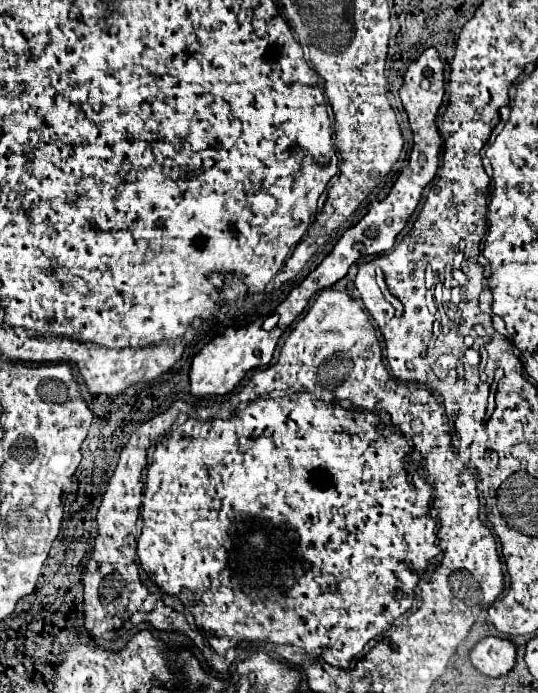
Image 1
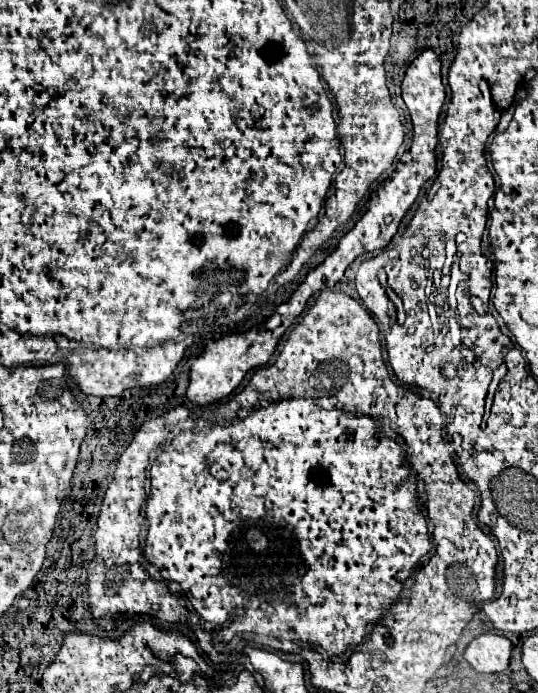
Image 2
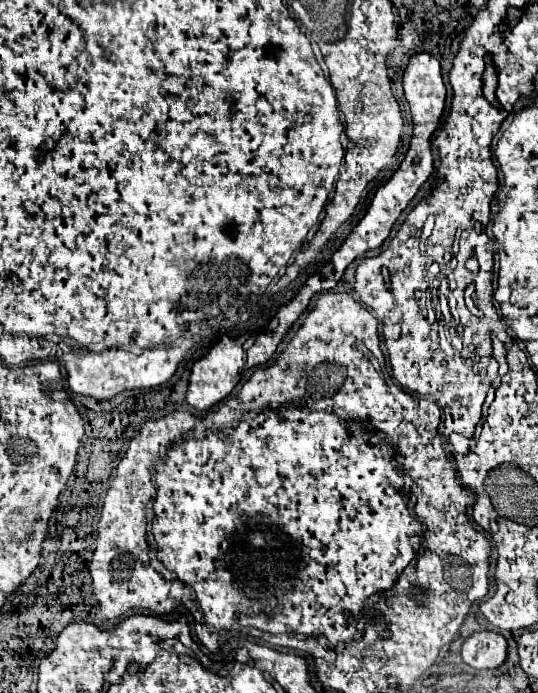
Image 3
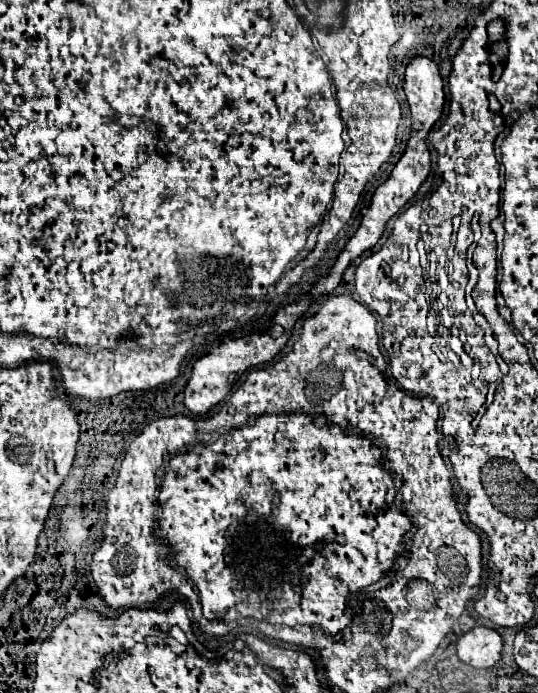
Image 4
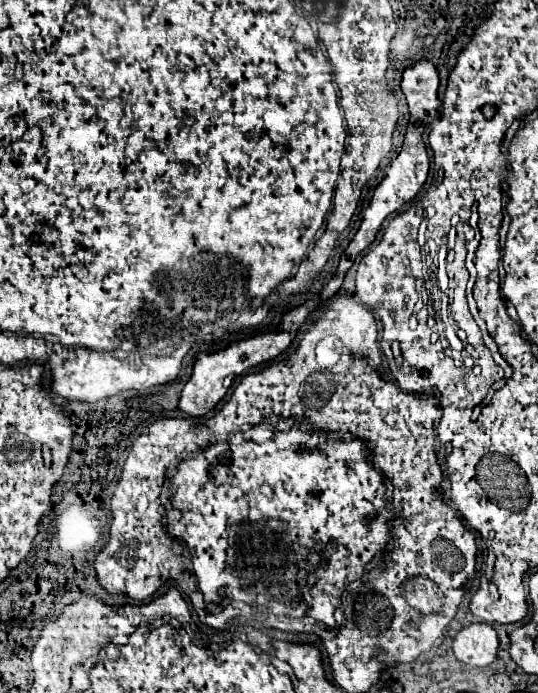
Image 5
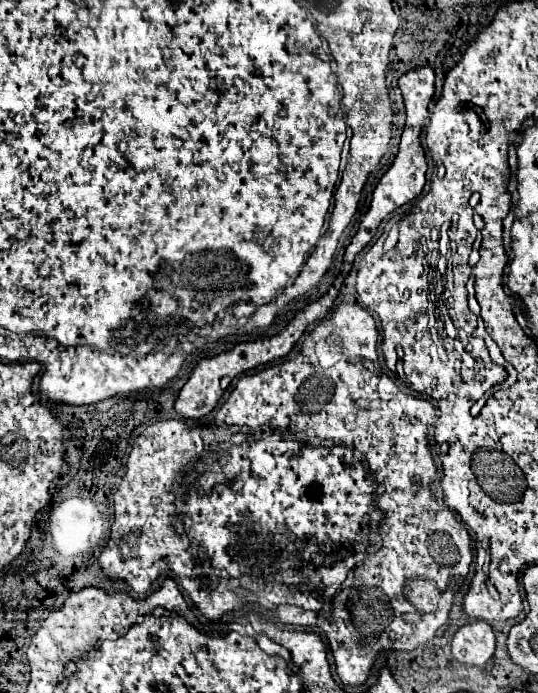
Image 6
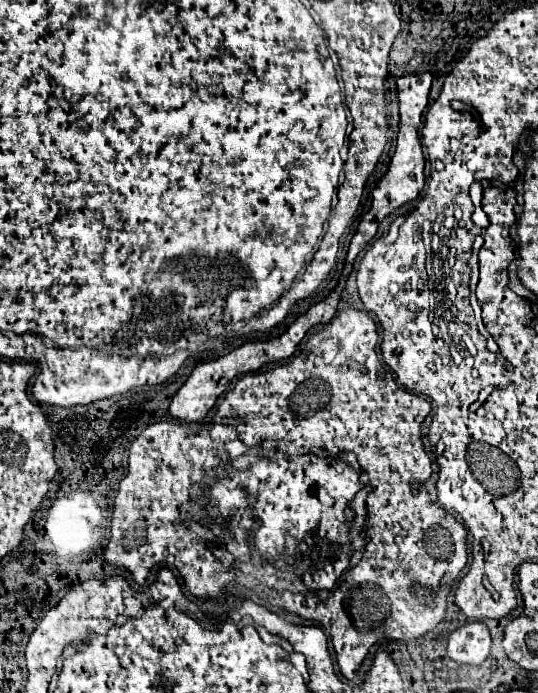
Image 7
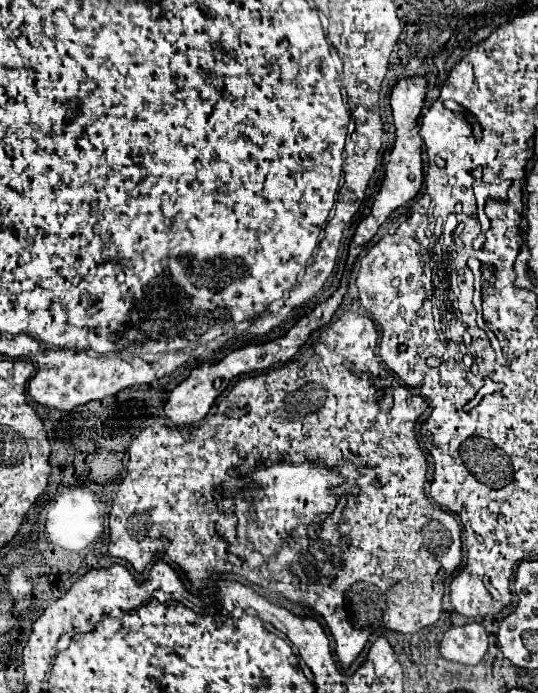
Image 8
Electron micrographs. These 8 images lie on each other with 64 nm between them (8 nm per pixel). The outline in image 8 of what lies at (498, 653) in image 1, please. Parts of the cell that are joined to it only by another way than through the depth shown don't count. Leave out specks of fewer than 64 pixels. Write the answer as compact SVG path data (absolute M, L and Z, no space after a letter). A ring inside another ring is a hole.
M472 622L446 630L440 642L440 654L458 664L478 664L488 648L488 634L482 624Z

